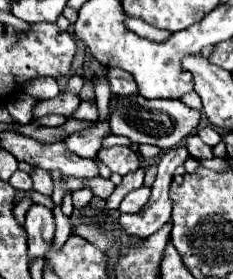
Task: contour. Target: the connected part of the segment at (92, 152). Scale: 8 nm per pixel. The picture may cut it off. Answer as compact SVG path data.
M108 119L106 121L98 121L96 127L92 129L86 129L86 131L80 131L80 133L74 133L74 135L68 135L64 139L64 145L68 151L72 151L74 155L80 155L80 157L96 157L98 149L102 147L102 137L110 135L110 127L108 127Z

